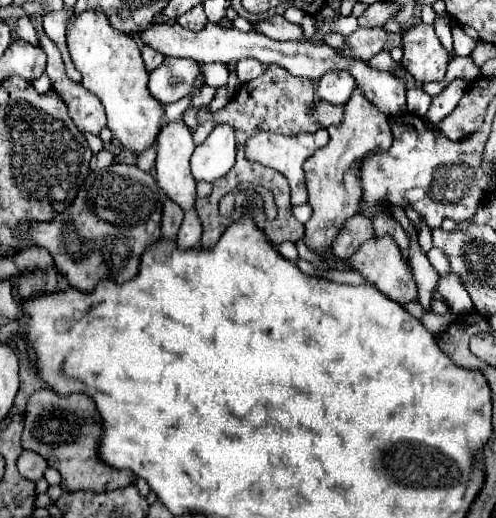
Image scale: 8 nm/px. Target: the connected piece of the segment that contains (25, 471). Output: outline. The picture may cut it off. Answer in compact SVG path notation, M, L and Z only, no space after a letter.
M23 451L21 457L17 459L17 469L21 473L21 477L29 479L29 481L37 481L43 477L47 463L43 461L43 457L39 457L37 453L31 451Z

